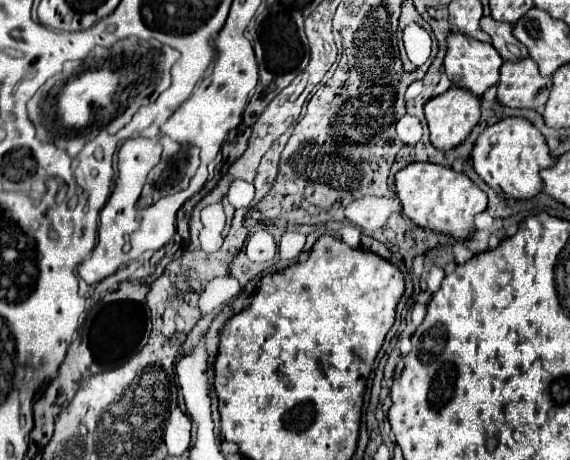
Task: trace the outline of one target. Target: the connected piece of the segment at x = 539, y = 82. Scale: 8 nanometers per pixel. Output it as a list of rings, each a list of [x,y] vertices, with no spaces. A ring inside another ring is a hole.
[[[527,57],[519,61],[505,61],[497,85],[497,99],[509,107],[539,109],[547,103],[553,87],[553,77],[539,73],[537,63]]]

